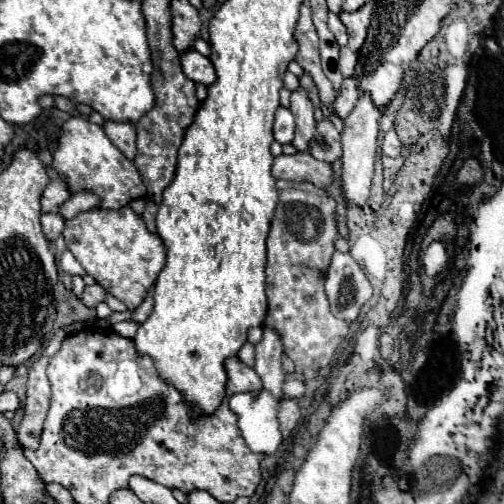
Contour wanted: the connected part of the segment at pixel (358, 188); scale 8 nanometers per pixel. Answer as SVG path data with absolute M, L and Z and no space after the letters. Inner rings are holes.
M361 95L355 109L349 113L349 117L343 123L341 131L341 195L347 205L363 207L369 197L369 187L373 179L373 167L375 167L375 151L377 151L377 133L379 133L379 117L383 115L383 109L377 109L369 95Z

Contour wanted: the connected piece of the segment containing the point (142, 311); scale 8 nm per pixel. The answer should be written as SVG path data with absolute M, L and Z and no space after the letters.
M155 285L147 291L147 295L145 295L145 299L143 299L143 303L133 311L133 317L131 317L131 321L145 321L147 317L149 317L149 313L153 311L153 289L155 289Z

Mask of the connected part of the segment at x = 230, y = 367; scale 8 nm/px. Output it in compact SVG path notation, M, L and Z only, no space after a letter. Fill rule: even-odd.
M229 357L225 361L225 371L227 371L227 395L239 391L255 391L255 387L261 387L261 379L255 373L255 369L245 365L239 357Z

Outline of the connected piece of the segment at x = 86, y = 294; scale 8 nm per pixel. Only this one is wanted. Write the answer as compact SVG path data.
M87 285L85 287L85 291L83 291L83 303L87 305L87 307L95 307L97 303L101 303L101 301L105 301L105 297L107 297L107 293L103 291L103 287L101 285Z

